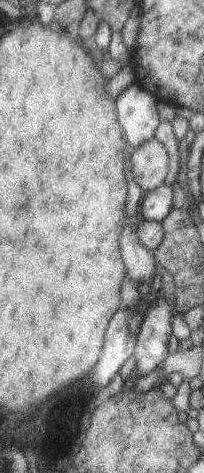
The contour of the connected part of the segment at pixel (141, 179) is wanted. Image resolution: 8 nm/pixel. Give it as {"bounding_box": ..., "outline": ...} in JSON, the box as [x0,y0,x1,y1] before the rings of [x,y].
{"bounding_box":[129,138,168,192],"outline":[[[150,138],[138,144],[129,162],[133,181],[140,187],[140,191],[148,192],[163,185],[168,168],[168,156],[166,148],[158,140]]]}

